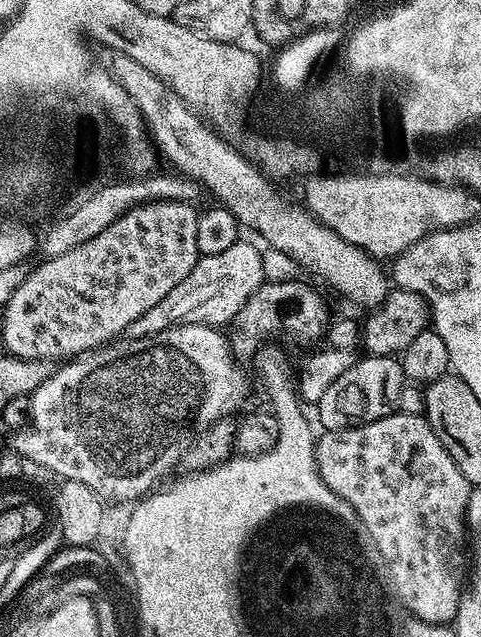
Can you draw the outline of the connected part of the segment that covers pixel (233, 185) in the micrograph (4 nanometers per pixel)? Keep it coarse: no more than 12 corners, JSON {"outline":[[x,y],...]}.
{"outline":[[112,55],[160,157],[365,310],[382,263],[283,200],[139,60]]}

